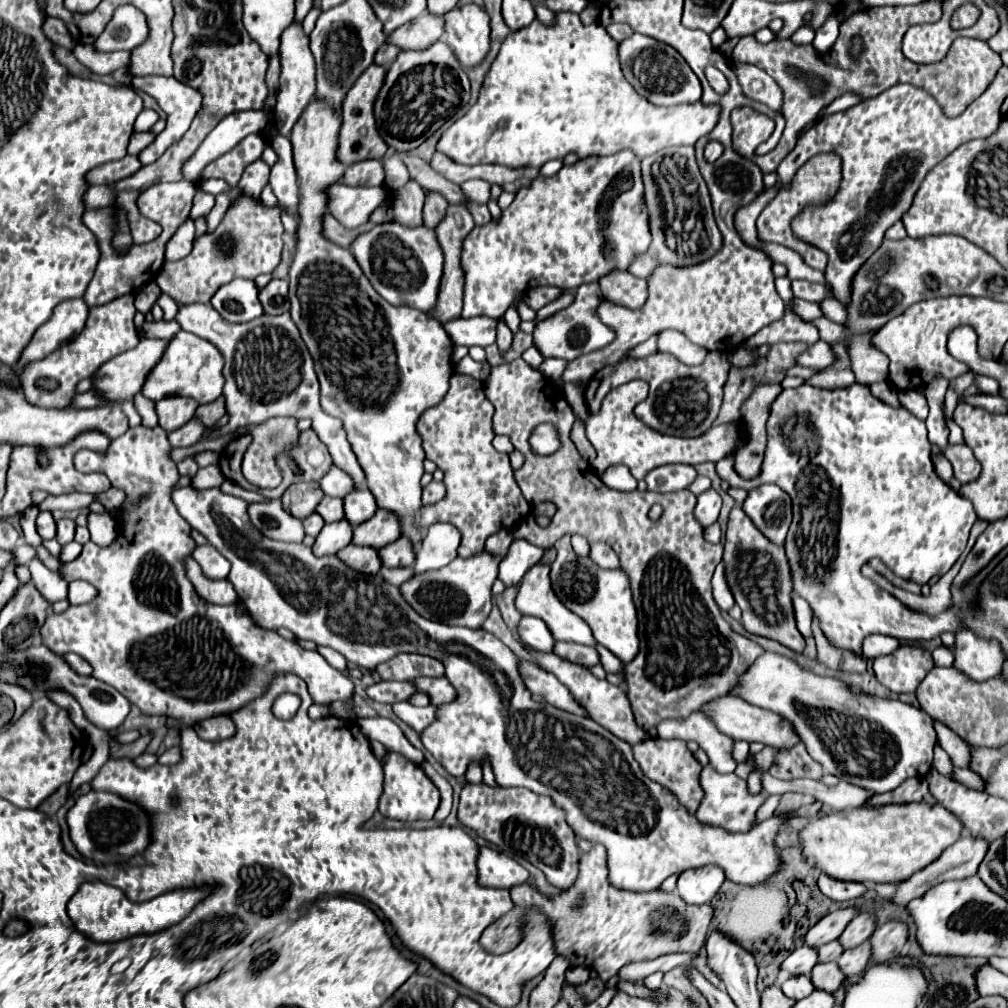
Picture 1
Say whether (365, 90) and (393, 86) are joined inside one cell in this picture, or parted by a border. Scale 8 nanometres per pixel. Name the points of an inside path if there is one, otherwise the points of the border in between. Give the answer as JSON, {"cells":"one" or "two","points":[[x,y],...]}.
{"cells":"two","points":[[389,66],[388,72],[385,74],[384,86],[381,86],[380,94],[377,94],[377,101],[375,106],[373,106],[380,137],[386,143]]}

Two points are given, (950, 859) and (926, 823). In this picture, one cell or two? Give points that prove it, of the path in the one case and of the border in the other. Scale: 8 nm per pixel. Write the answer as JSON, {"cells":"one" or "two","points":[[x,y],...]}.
{"cells":"two","points":[[897,884],[909,879],[914,873],[925,869],[930,863],[940,858],[940,855],[950,845],[958,841],[965,831]]}

